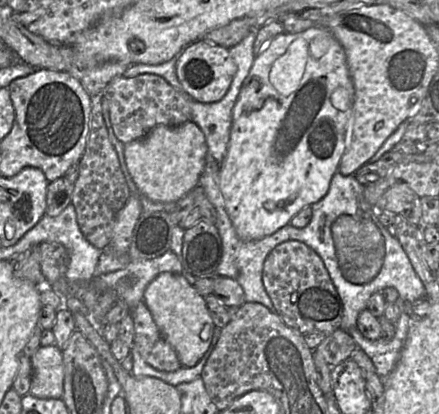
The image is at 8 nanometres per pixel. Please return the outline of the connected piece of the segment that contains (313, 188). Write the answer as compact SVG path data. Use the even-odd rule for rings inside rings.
M315 26L304 32L284 32L274 37L254 58L252 67L243 82L232 111L232 125L226 156L219 172L219 186L225 202L226 212L237 236L242 241L254 241L275 233L303 208L320 201L328 192L333 175L338 172L339 163L348 146L348 131L352 124L355 91L349 73L345 51L327 29Z

